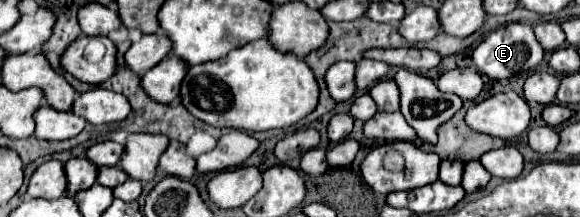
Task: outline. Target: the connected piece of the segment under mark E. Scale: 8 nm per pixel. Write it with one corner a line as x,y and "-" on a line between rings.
506,24
494,32
490,32
490,36
486,40
482,40
474,52
472,52
472,60
476,64
476,68
496,80
502,78
510,78
516,76
520,72
528,72
534,70
544,58
544,48
542,44
538,44
538,38
534,36
534,28
530,24

